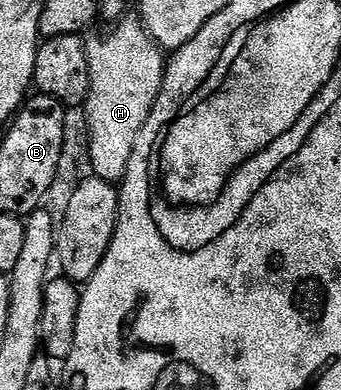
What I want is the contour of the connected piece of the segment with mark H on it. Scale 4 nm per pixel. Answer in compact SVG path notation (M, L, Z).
M133 16L117 22L111 33L86 41L90 90L84 112L90 128L89 172L111 183L121 182L125 177L128 159L132 159L132 147L136 147L144 123L148 123L166 74L167 58L163 50L150 38L141 20Z

